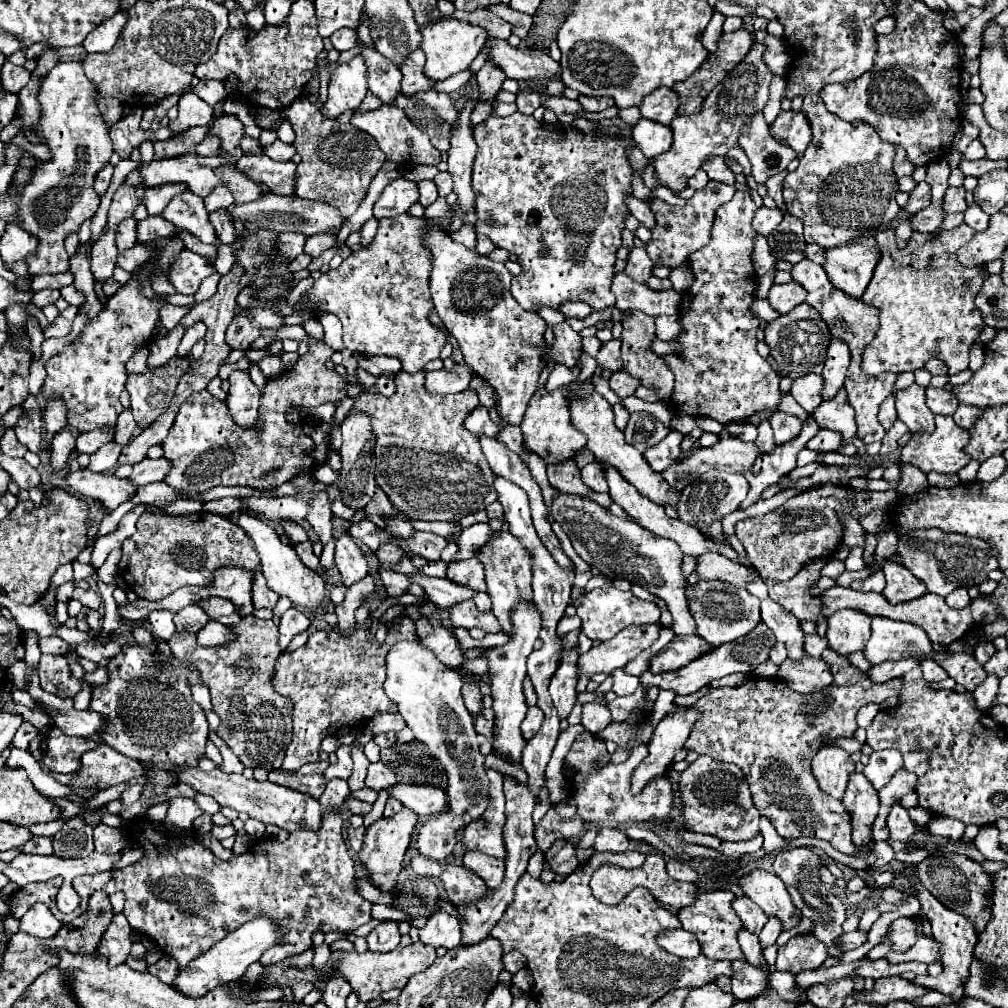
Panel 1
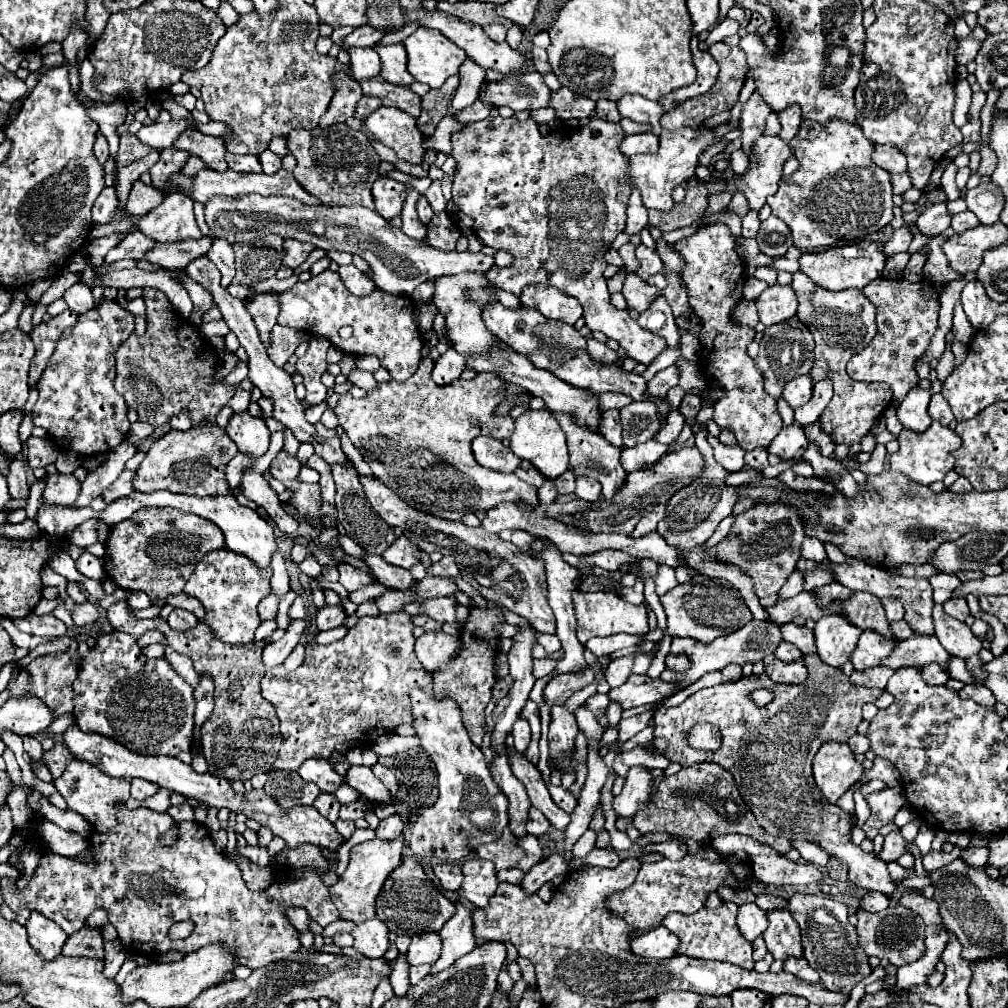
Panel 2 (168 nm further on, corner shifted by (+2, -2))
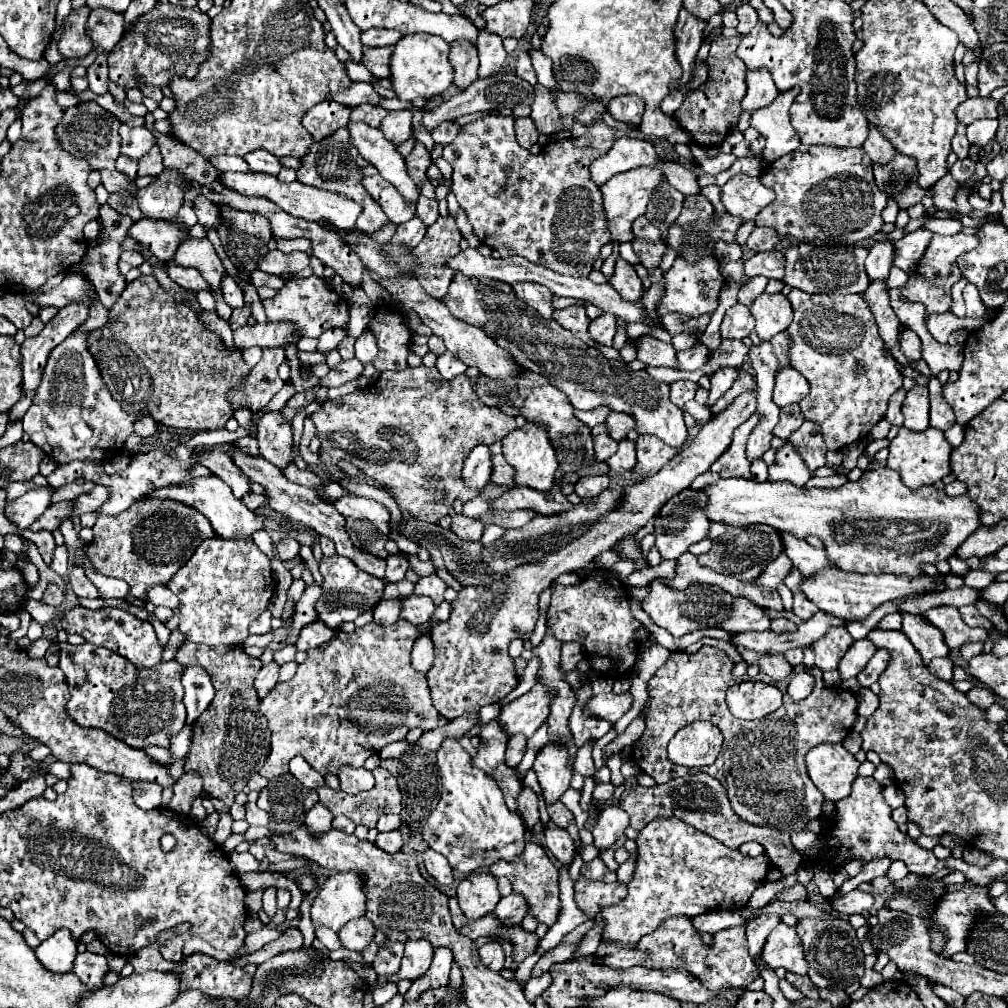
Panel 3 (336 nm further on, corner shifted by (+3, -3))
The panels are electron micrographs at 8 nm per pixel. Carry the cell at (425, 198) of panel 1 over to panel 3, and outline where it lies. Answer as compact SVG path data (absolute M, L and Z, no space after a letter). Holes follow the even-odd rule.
M414 216L412 220L408 220L408 222L404 222L404 224L398 226L392 242L402 242L402 244L414 248L414 246L418 246L420 238L424 238L424 234L426 234L424 222L420 222L420 218Z

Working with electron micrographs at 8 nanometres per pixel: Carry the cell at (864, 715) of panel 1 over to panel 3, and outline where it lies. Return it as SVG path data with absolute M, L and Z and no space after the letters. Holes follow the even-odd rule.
M860 688L856 696L858 696L858 702L860 702L858 704L858 714L864 716L864 718L872 716L874 710L878 708L878 696L870 688Z

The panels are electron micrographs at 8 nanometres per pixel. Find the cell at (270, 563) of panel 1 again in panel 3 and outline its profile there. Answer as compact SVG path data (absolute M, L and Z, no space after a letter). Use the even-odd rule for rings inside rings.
M210 476L210 478L194 478L192 482L184 482L184 484L176 484L176 486L166 486L160 490L154 490L150 498L172 498L176 502L184 502L186 506L192 506L196 510L200 510L200 514L204 514L214 532L228 540L236 534L244 534L244 536L252 536L258 530L264 530L264 518L252 510L248 510L230 490L230 486L226 482L222 482L218 476Z

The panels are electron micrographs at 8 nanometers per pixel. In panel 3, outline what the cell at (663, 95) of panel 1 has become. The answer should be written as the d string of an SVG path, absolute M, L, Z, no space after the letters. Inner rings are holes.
M618 96L608 104L608 110L616 120L626 122L630 128L636 130L642 120L644 102L638 96Z

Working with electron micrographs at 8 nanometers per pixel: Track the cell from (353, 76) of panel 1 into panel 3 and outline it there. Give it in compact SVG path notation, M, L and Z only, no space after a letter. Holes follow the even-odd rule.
M320 102L304 116L304 128L314 136L314 140L322 140L330 136L340 126L346 126L350 118L350 108L340 102Z

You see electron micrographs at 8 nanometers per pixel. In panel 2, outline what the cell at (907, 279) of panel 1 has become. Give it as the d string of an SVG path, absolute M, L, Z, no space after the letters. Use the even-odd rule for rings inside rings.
M879 277L877 281L871 281L863 289L863 293L877 307L879 329L873 341L863 351L859 351L857 355L849 359L847 373L855 381L887 383L893 389L891 405L899 407L907 391L919 383L919 377L915 373L915 361L925 353L933 333L937 331L939 303L925 301L921 297L921 283L909 283L905 279L889 281L889 279Z

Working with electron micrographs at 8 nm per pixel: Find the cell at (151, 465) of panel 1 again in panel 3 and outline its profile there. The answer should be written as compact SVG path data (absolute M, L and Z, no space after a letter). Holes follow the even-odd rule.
M100 484L94 486L88 494L80 494L78 500L76 500L76 504L74 504L74 514L80 516L84 512L98 510L104 502L108 502L108 494L110 494L108 486L100 486Z

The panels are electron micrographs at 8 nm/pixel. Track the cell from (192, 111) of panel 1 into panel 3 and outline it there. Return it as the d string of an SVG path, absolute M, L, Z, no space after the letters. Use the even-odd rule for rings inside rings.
M128 124L120 126L120 138L122 138L122 154L136 160L148 154L148 150L156 144L156 138L148 128L132 128Z

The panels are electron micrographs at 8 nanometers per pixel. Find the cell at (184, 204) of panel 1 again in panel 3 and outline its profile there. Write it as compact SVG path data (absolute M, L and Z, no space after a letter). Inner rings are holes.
M140 218L130 226L130 236L150 248L154 256L168 262L174 252L178 250L180 242L188 238L186 226L180 226L180 222L174 218L172 222L156 222L152 218Z

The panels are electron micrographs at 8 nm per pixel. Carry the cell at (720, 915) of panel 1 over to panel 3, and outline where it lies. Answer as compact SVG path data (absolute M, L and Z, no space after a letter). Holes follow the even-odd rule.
M668 918L652 934L644 936L636 944L636 948L648 952L648 958L644 962L646 968L684 968L692 976L700 978L710 990L718 990L724 986L748 986L760 974L756 972L756 964L748 954L744 926L724 928L712 934L712 944L704 944L702 932L694 928L692 918Z

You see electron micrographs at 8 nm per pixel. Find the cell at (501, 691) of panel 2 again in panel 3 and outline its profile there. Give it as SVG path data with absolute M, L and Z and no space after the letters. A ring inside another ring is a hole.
M568 642L562 646L562 660L560 660L560 668L562 672L570 672L576 668L578 662L586 660L586 654L584 654L584 648L578 646L576 642Z

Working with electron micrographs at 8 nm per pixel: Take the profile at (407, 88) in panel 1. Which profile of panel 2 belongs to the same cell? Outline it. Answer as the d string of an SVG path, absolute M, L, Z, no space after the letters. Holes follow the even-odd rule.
M401 43L397 45L375 45L373 47L381 57L381 77L393 85L409 85L413 83L413 77L409 77L409 71L405 69L405 47Z

